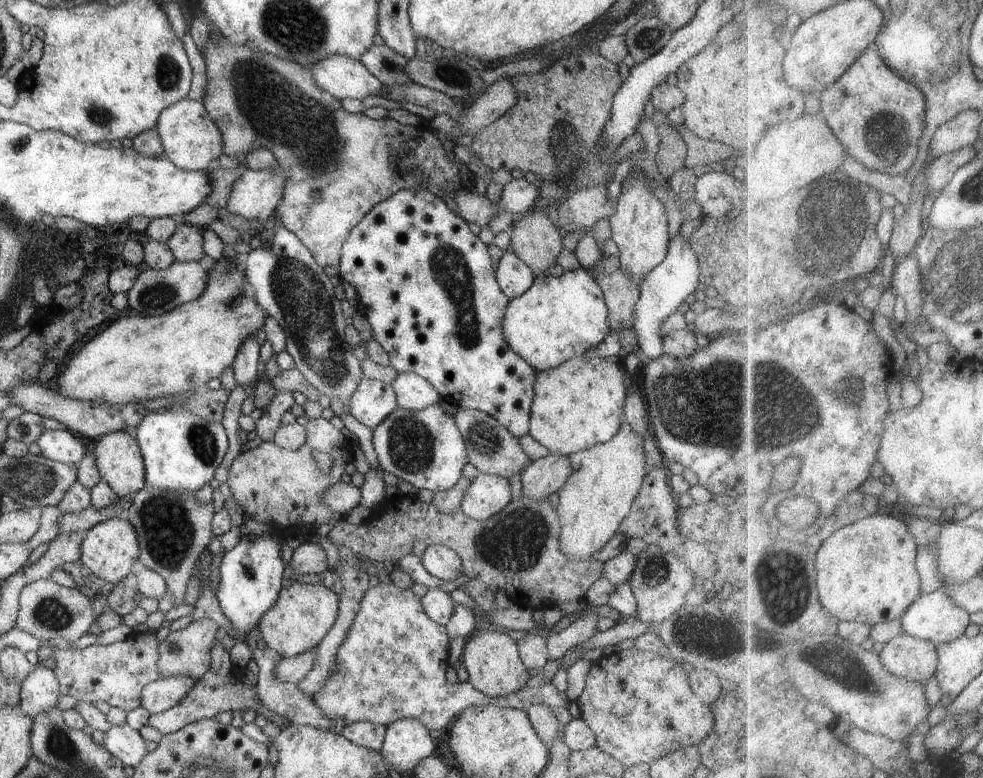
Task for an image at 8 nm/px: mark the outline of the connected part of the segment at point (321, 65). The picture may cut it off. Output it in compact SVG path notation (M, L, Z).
M328 55L308 68L312 69L320 88L339 99L348 97L363 101L367 96L381 96L385 88L360 59Z

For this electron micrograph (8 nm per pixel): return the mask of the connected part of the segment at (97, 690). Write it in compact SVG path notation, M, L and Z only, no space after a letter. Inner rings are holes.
M132 633L125 640L107 645L90 645L83 649L56 649L52 656L54 659L54 674L59 682L59 691L62 695L73 696L79 701L88 701L90 704L102 700L111 707L125 710L134 710L141 706L141 692L151 682L161 678L161 672L157 667L159 661L159 641L155 633Z

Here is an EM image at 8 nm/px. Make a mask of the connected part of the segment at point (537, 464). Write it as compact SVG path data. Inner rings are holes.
M550 453L547 457L531 461L528 466L524 467L521 473L522 488L520 496L531 498L535 501L546 501L550 494L558 492L568 475L572 472L569 466L568 457L556 453Z

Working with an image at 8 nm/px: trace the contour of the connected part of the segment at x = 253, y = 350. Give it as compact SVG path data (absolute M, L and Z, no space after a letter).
M254 336L249 337L231 366L236 382L242 386L248 397L252 396L257 383L260 347Z

